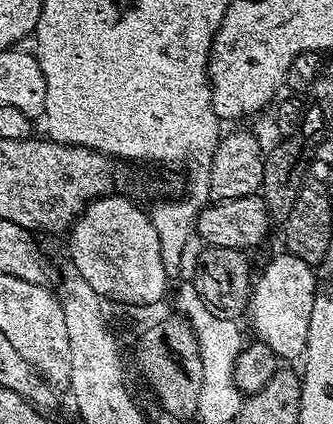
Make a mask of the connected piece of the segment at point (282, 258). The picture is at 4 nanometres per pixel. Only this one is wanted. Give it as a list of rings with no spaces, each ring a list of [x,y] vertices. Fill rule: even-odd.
[[[289,252],[274,257],[253,283],[249,313],[257,339],[274,350],[277,359],[299,359],[308,344],[310,316],[316,297],[316,272],[304,259]]]

